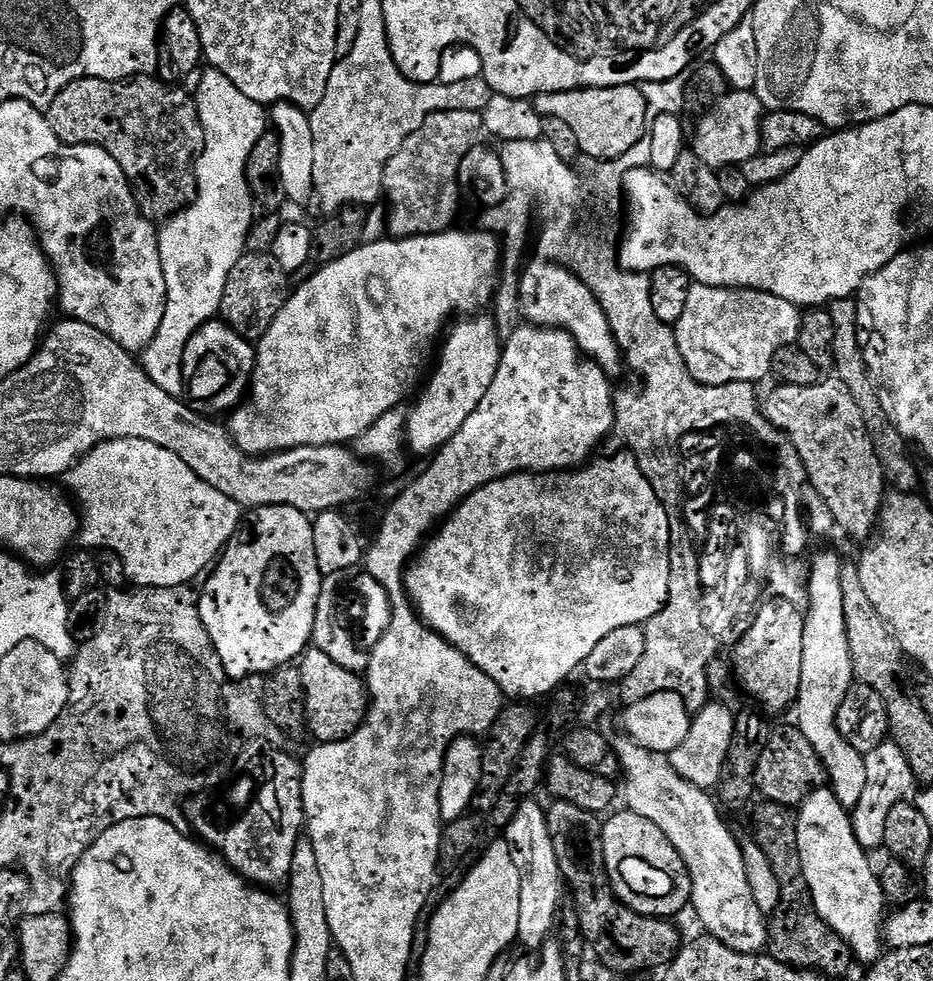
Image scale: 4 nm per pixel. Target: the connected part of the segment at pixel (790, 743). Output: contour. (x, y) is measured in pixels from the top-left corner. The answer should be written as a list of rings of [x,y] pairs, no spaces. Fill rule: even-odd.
[[[795,726],[780,728],[769,735],[766,746],[758,758],[756,767],[756,791],[765,801],[785,806],[798,806],[808,795],[825,783],[824,763],[820,755],[806,742],[806,734],[802,734]]]

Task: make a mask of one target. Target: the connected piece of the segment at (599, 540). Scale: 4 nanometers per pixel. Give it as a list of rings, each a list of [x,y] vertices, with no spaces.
[[[618,452],[609,455],[608,458],[609,460],[593,459],[591,462],[585,463],[575,470],[561,470],[559,472],[516,472],[512,476],[504,476],[500,480],[490,482],[484,488],[478,489],[477,492],[471,492],[471,494],[452,511],[447,519],[427,537],[426,543],[428,543],[428,545],[426,545],[425,548],[423,545],[423,547],[419,549],[418,559],[404,573],[404,590],[407,592],[409,600],[412,601],[412,606],[416,609],[421,621],[427,624],[433,632],[437,632],[446,642],[453,644],[459,652],[466,654],[466,658],[470,662],[474,662],[474,666],[478,666],[478,670],[482,670],[482,674],[494,678],[494,682],[500,688],[500,691],[504,693],[505,697],[511,698],[513,701],[536,702],[539,696],[545,696],[545,698],[551,697],[553,693],[567,681],[564,680],[567,676],[572,676],[575,672],[579,673],[581,669],[583,669],[586,658],[590,658],[590,653],[594,650],[594,646],[598,646],[598,642],[602,642],[602,638],[606,638],[606,634],[610,634],[614,630],[622,630],[622,626],[644,626],[648,620],[654,618],[654,616],[664,608],[667,602],[670,579],[670,518],[667,517],[667,512],[663,508],[662,496],[655,492],[647,480],[646,474],[640,469],[639,462],[632,452]]]

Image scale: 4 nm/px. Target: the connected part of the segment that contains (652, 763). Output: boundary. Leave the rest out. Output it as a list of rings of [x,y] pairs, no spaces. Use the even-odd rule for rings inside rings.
[[[623,734],[617,736],[617,740],[614,740],[614,751],[620,763],[622,781],[624,780],[622,800],[628,803],[625,804],[627,811],[638,814],[649,822],[654,822],[654,826],[658,826],[658,830],[662,830],[662,834],[666,834],[666,838],[670,838],[670,842],[674,846],[674,850],[678,850],[682,862],[686,862],[686,870],[692,883],[690,908],[691,911],[696,911],[697,918],[704,923],[703,931],[717,939],[718,942],[724,943],[730,950],[763,953],[768,942],[766,916],[755,905],[754,896],[751,894],[741,841],[732,837],[727,822],[720,817],[721,809],[718,807],[717,801],[713,797],[712,801],[708,797],[711,795],[705,789],[683,780],[674,770],[674,766],[665,753],[646,750]]]

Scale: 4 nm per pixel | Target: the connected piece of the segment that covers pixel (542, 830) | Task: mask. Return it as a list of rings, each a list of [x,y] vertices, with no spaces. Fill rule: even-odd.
[[[535,799],[524,800],[518,806],[518,814],[503,829],[503,839],[510,846],[514,866],[518,866],[520,893],[518,894],[518,934],[519,947],[539,950],[549,943],[551,934],[558,924],[562,911],[560,895],[565,895],[566,885],[560,874],[558,857],[554,855],[554,842],[550,838],[550,826],[546,826],[546,808]]]

